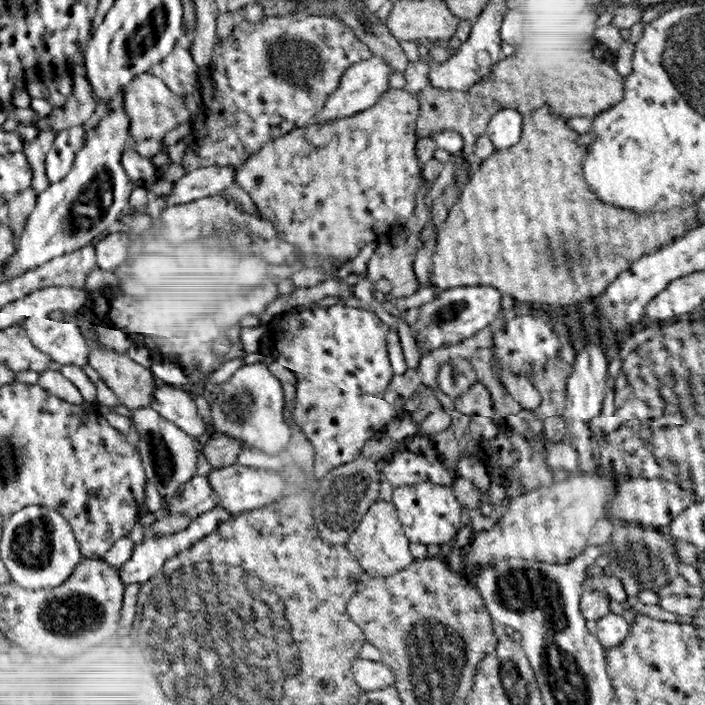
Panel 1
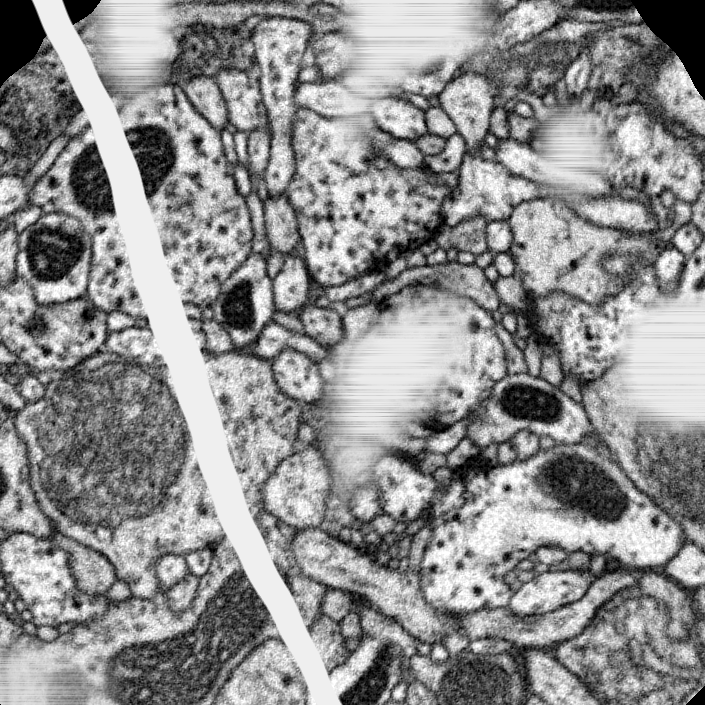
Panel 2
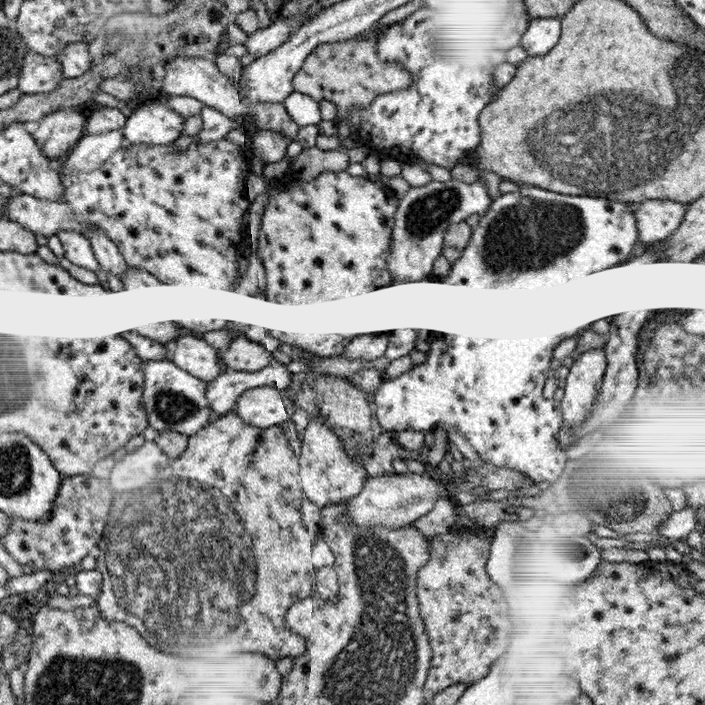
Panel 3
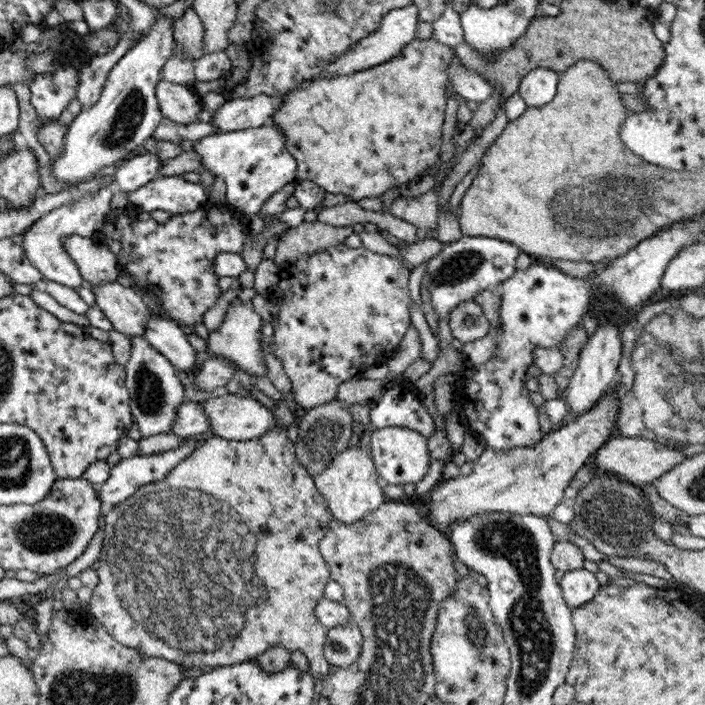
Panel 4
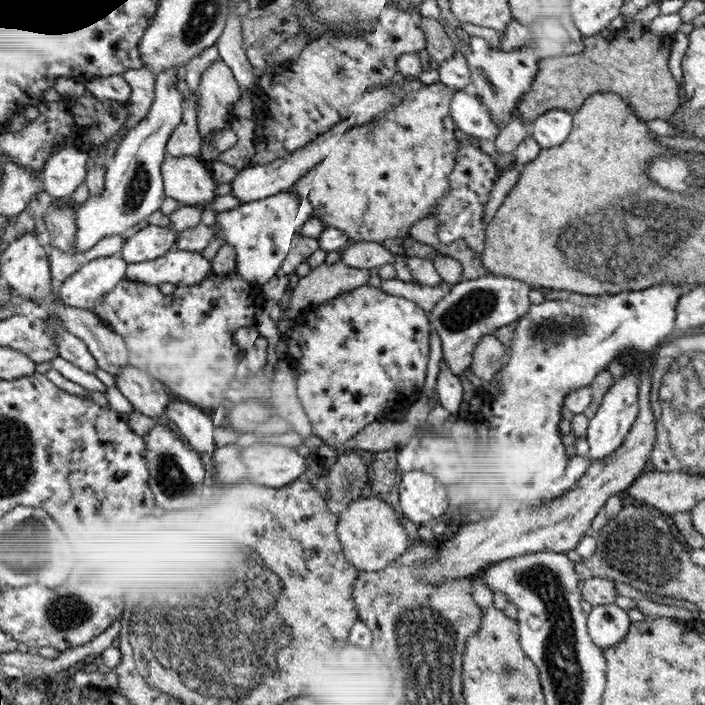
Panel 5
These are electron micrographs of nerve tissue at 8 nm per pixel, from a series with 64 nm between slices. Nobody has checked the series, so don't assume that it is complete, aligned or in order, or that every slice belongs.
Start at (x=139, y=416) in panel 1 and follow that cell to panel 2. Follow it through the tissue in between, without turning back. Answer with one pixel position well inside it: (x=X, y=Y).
(x=244, y=305)

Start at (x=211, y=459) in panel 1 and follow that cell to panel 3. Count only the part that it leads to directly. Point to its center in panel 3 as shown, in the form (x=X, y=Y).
(x=244, y=356)

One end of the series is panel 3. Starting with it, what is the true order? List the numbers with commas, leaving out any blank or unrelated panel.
3, 2, 5, 4, 1

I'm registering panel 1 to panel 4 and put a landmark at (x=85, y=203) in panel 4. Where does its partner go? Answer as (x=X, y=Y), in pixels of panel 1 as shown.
(x=62, y=280)

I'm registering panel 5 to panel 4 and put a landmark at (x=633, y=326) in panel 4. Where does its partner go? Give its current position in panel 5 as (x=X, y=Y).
(x=654, y=360)

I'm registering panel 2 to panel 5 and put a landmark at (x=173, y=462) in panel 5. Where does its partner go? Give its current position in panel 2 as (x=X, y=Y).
(x=250, y=283)

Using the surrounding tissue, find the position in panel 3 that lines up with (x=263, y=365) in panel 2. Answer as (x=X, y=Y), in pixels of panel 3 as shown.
(x=223, y=421)

